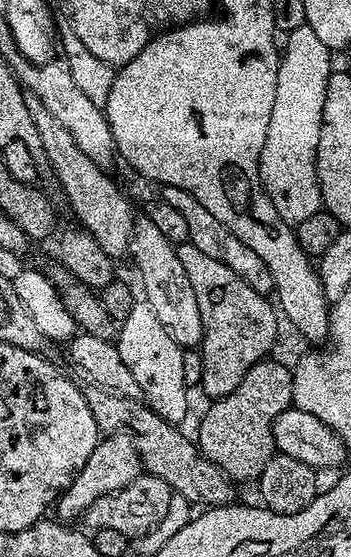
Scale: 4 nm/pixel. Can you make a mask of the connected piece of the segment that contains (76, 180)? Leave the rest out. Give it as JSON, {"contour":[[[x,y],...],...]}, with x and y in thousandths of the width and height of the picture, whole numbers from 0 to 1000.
{"contour":[[[80,167],[71,169],[68,180],[91,223],[108,232],[125,285],[148,298],[148,307],[160,312],[160,321],[171,327],[208,382],[217,384],[214,399],[242,415],[254,415],[268,433],[279,433],[279,440],[291,440],[291,447],[308,458],[322,461],[339,461],[348,454],[353,458],[368,449],[365,431],[376,425],[382,384],[376,386],[376,372],[365,366],[350,339],[308,316],[311,309],[299,302],[268,296],[268,289],[256,289],[256,282],[245,282],[245,275],[222,268],[222,257],[211,253],[197,233],[131,199],[131,190],[120,189],[108,174]]]}

